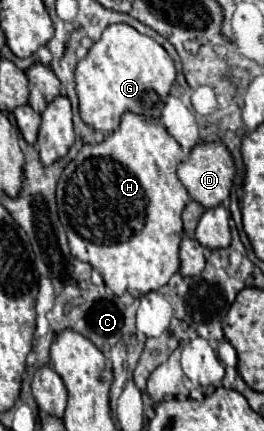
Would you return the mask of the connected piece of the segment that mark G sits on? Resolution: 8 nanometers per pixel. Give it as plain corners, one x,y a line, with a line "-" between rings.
112,24
104,30
102,38
94,42
94,46
88,50
86,58
78,62
76,66
76,92
78,92
78,104
80,104
80,118
94,130
100,130
102,134
116,132
122,114
132,112
146,118
158,120
162,116
164,102
170,94
170,88
176,78
176,68
168,52
150,36
138,34
128,24

